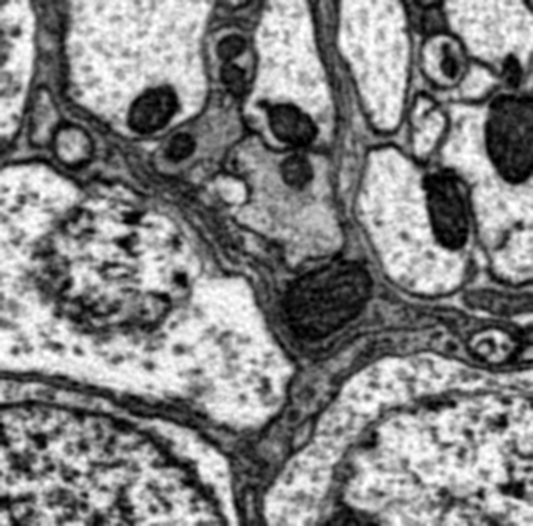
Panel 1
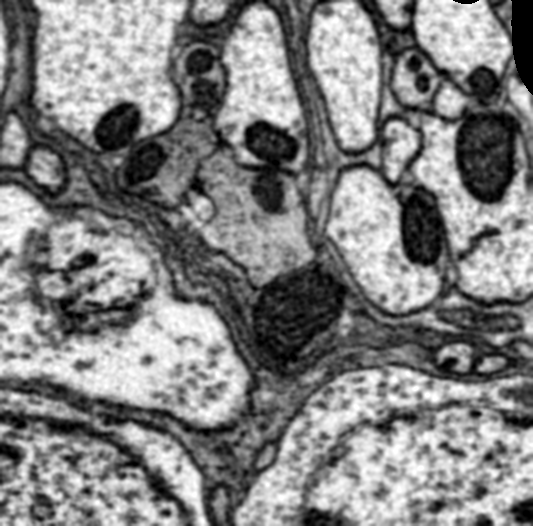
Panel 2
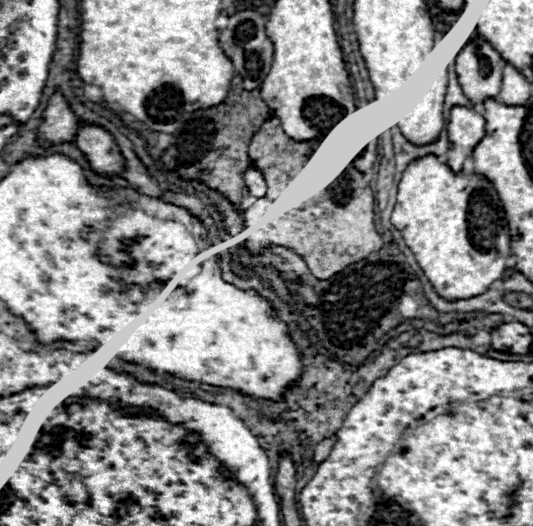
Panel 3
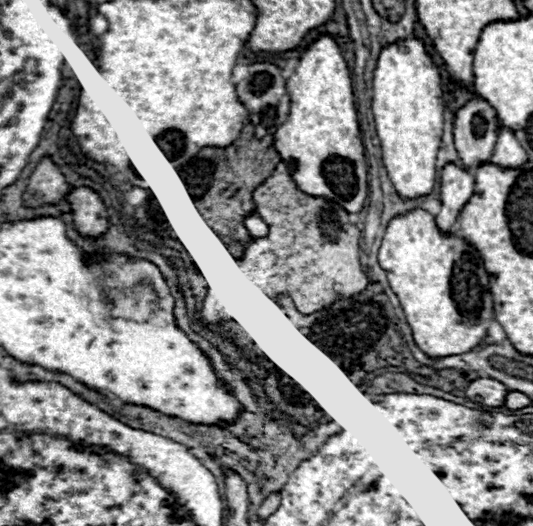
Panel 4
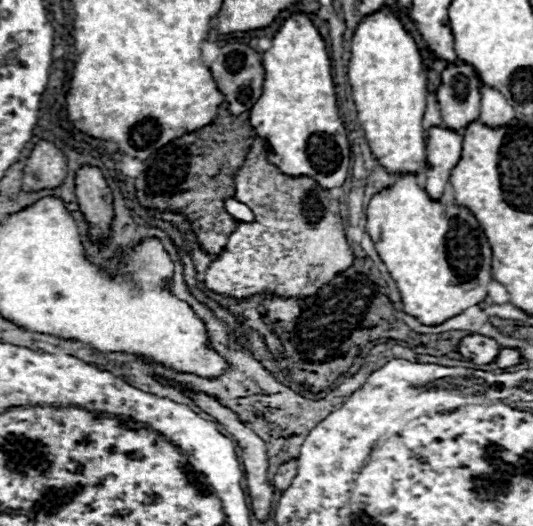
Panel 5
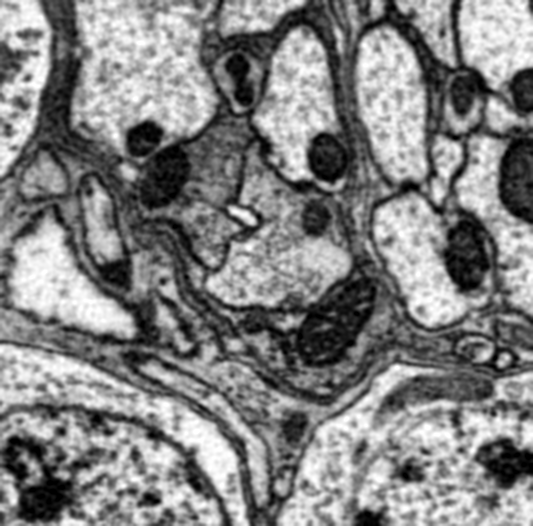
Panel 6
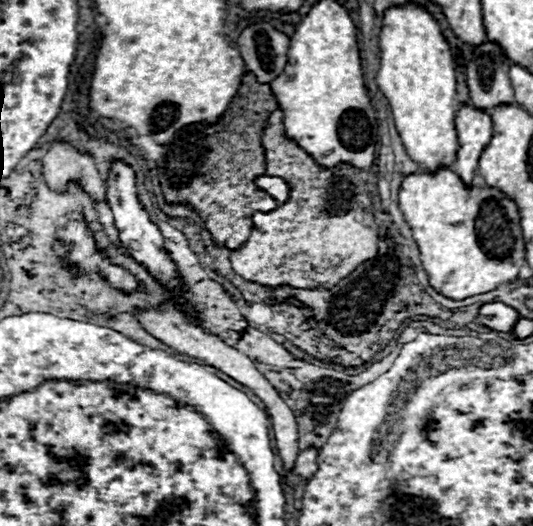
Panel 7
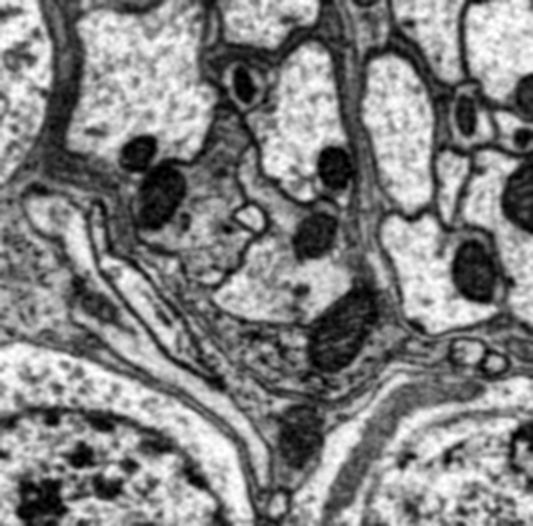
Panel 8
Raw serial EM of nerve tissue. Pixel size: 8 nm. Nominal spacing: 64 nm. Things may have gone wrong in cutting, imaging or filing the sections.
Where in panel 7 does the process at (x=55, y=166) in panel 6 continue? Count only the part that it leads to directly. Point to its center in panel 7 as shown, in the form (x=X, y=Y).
(x=64, y=162)

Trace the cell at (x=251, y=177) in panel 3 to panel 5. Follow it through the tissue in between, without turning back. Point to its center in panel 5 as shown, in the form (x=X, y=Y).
(x=240, y=211)

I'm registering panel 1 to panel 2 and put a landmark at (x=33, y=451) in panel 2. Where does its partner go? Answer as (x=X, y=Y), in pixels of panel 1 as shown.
(x=64, y=440)

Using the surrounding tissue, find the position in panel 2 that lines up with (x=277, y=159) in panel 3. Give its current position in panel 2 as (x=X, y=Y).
(x=227, y=189)

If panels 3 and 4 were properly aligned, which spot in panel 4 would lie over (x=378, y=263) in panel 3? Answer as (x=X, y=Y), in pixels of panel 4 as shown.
(x=361, y=298)

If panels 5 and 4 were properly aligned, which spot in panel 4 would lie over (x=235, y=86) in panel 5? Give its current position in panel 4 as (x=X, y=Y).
(x=262, y=110)

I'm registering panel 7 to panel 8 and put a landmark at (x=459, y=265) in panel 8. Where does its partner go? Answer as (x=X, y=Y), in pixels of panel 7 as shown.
(x=483, y=232)

